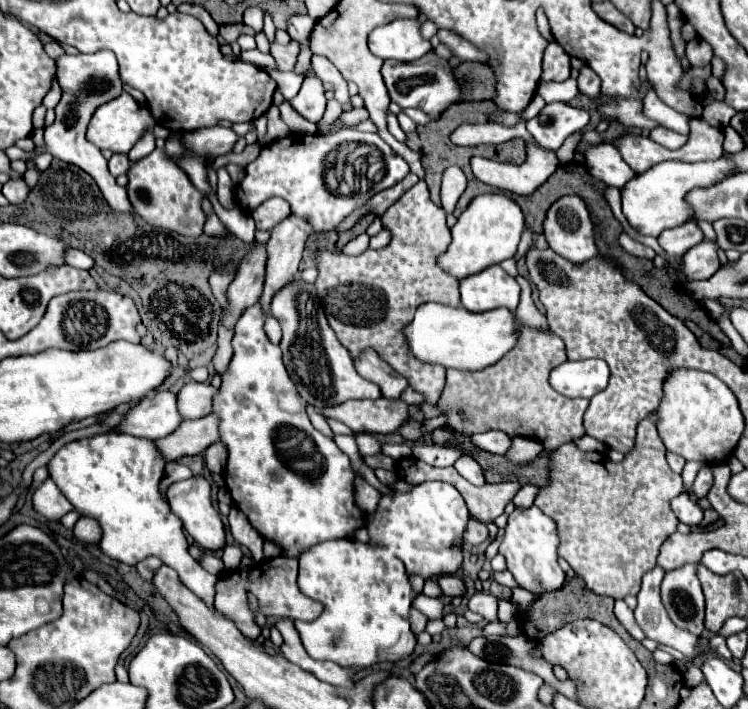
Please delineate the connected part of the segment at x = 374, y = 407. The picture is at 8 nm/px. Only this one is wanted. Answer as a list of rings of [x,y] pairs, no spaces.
[[[364,399],[364,401],[346,401],[336,407],[324,407],[320,413],[326,419],[336,419],[344,425],[348,425],[354,433],[394,433],[406,419],[408,419],[408,405],[400,399]]]

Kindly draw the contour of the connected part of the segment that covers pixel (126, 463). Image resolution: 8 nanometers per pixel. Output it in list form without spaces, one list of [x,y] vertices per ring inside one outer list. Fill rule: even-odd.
[[[98,433],[94,437],[70,441],[62,445],[48,461],[50,479],[72,503],[80,517],[92,517],[102,529],[98,547],[110,559],[134,565],[146,557],[158,557],[162,563],[178,571],[182,583],[196,593],[206,607],[214,609],[214,587],[218,575],[208,573],[188,553],[182,521],[170,511],[158,491],[164,473],[164,459],[150,439],[138,439],[122,433]]]

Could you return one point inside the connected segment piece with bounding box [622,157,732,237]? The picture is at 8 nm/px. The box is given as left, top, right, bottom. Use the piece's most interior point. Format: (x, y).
(654, 200)

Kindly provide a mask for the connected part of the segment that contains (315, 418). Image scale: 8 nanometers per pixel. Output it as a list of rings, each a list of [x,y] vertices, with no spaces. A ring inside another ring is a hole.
[[[310,411],[310,421],[312,421],[312,425],[322,433],[322,435],[326,435],[326,437],[334,437],[334,433],[332,433],[332,429],[330,429],[330,425],[328,425],[328,421],[320,415],[320,413],[316,413],[316,411]]]

